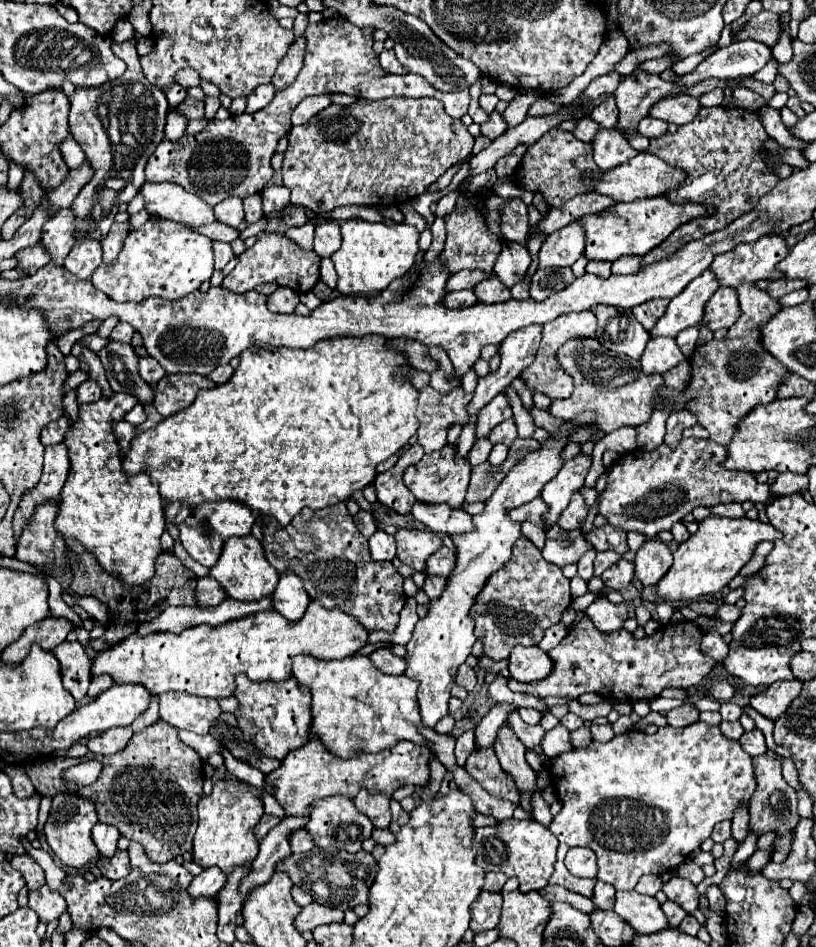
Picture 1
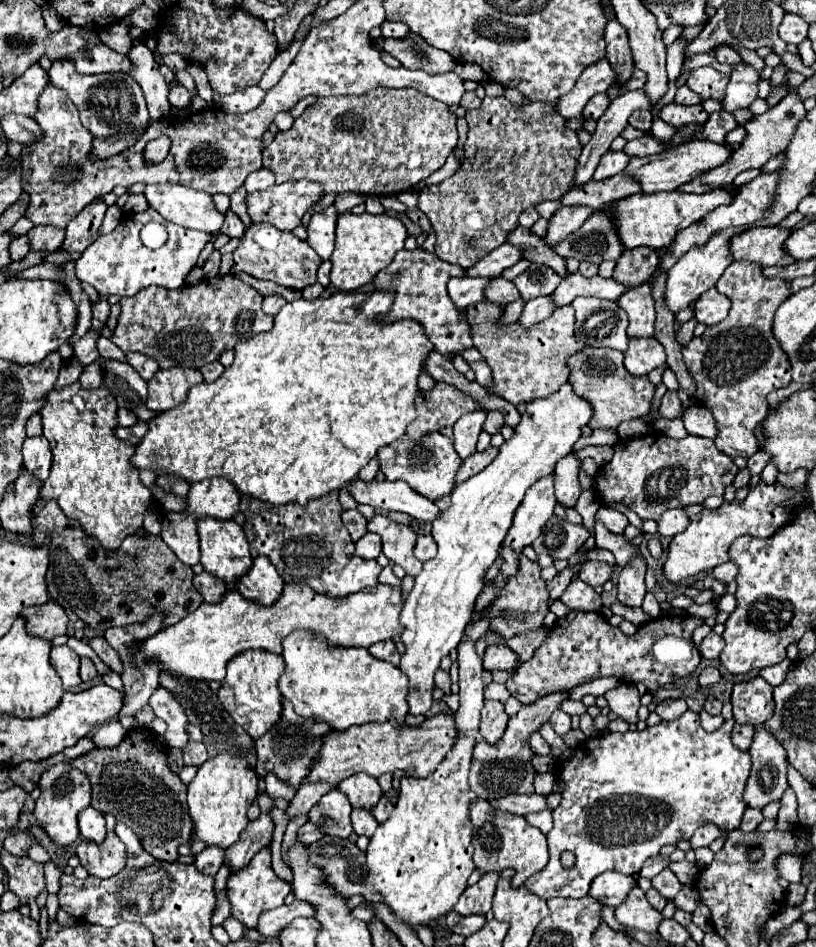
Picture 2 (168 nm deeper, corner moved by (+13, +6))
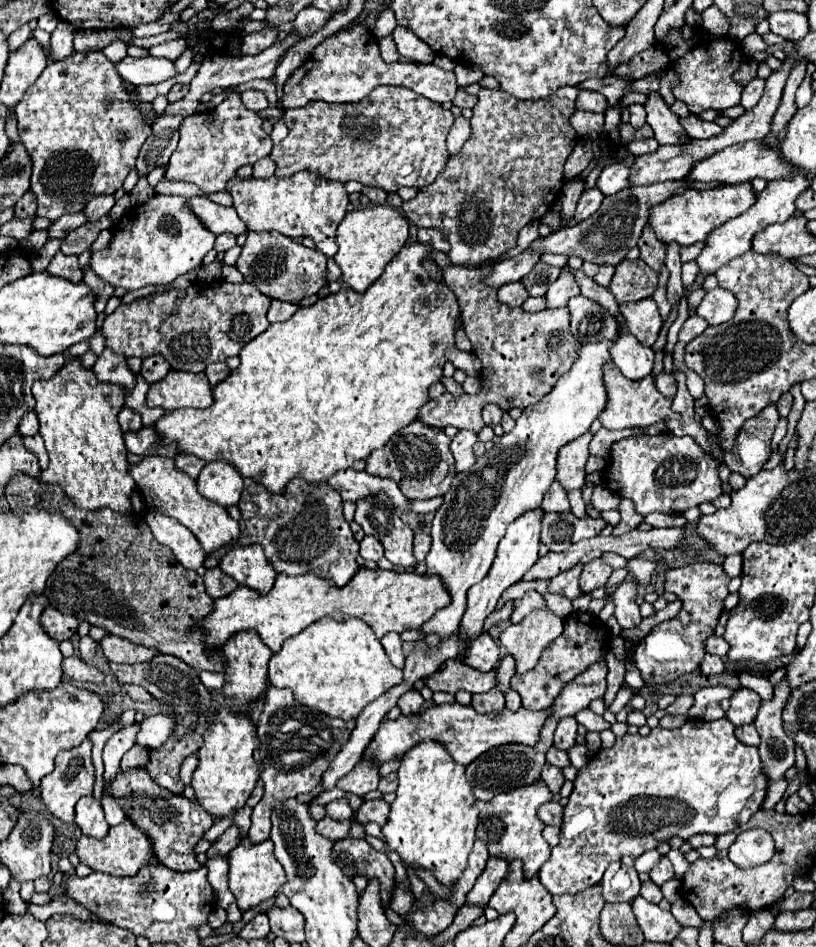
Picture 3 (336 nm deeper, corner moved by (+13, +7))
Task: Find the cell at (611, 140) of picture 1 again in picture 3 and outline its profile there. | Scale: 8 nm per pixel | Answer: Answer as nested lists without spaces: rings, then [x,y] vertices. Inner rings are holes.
[[[614,162],[614,164],[606,166],[600,172],[600,176],[596,180],[596,188],[600,188],[606,196],[616,194],[616,192],[620,192],[620,190],[624,190],[624,188],[630,186],[628,184],[628,174],[630,174],[630,168],[626,164]]]

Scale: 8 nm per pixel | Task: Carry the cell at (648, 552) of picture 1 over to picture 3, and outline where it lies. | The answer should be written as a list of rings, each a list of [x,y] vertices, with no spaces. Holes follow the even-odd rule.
[[[624,580],[612,594],[612,602],[616,606],[614,616],[624,630],[638,626],[642,620],[636,598],[638,598],[638,582],[634,580]]]

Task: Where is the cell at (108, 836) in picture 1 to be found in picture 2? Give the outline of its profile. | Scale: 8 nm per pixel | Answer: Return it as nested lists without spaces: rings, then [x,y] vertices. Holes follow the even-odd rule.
[[[86,807],[80,811],[78,815],[78,827],[84,839],[102,843],[104,835],[106,835],[106,821],[104,815],[100,811],[96,811],[94,807]]]

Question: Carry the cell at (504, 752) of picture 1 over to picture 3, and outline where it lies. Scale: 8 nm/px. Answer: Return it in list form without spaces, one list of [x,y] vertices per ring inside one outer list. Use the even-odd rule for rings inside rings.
[[[492,688],[484,694],[472,696],[472,708],[480,714],[492,714],[504,710],[504,694],[498,688]]]

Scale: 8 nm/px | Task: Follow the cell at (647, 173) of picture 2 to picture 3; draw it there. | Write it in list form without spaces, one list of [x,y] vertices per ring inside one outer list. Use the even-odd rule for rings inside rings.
[[[750,140],[750,142],[742,142],[742,144],[734,144],[728,146],[720,152],[714,152],[712,156],[696,162],[692,166],[692,170],[688,172],[686,178],[690,180],[698,180],[698,182],[724,182],[724,184],[740,184],[740,182],[748,182],[756,176],[764,178],[764,180],[776,180],[776,178],[792,178],[794,176],[794,168],[788,168],[788,164],[782,162],[778,148],[766,148],[764,144],[760,144],[758,140]]]

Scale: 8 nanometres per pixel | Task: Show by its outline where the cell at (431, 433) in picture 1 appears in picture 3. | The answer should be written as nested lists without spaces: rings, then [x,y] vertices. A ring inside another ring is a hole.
[[[444,266],[442,268],[444,274],[444,282],[446,286],[452,288],[452,292],[458,298],[460,310],[462,310],[462,322],[464,322],[464,330],[468,340],[472,342],[472,352],[480,360],[482,360],[482,388],[478,394],[462,394],[462,396],[452,396],[450,392],[444,392],[440,398],[428,400],[422,408],[418,418],[434,428],[446,428],[446,426],[456,426],[456,428],[468,428],[474,432],[480,432],[484,428],[482,422],[482,408],[488,402],[498,404],[502,410],[510,410],[510,408],[526,408],[530,404],[536,404],[542,396],[546,396],[556,380],[568,372],[568,368],[576,362],[576,356],[582,348],[580,342],[576,342],[570,334],[570,312],[568,308],[556,308],[556,310],[542,310],[536,314],[528,314],[520,308],[510,308],[502,302],[496,300],[496,288],[486,288],[482,286],[482,278],[486,274],[490,274],[488,270],[464,270],[464,268],[456,268],[456,266]]]

